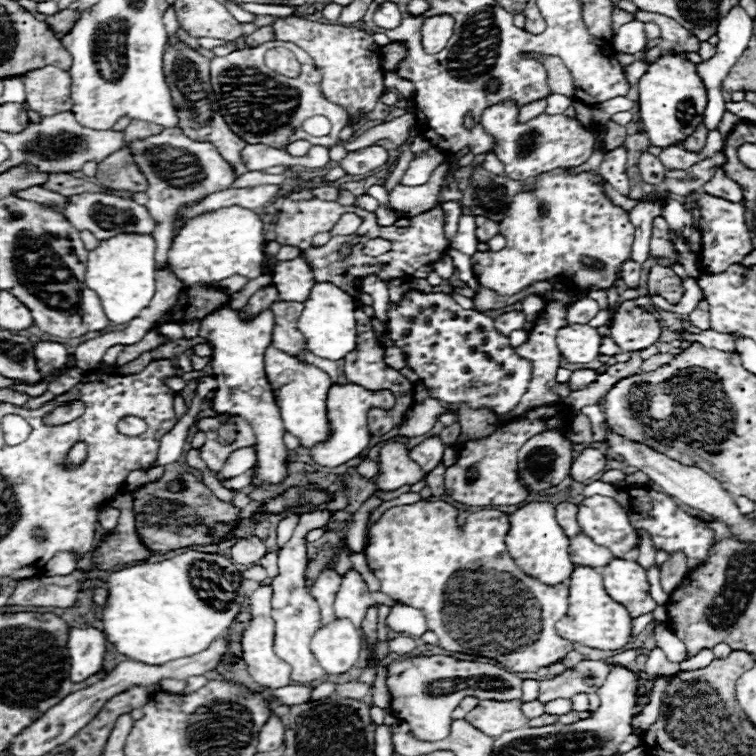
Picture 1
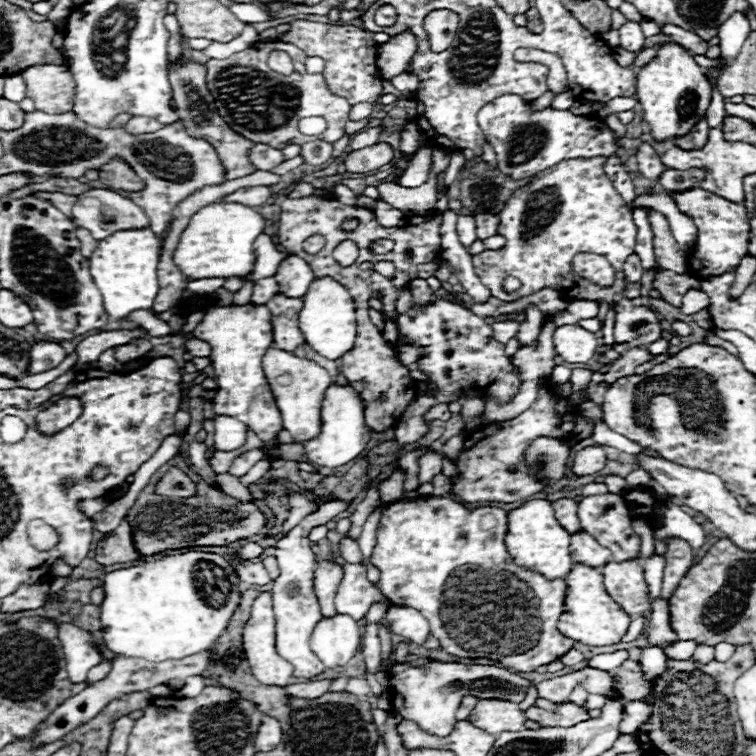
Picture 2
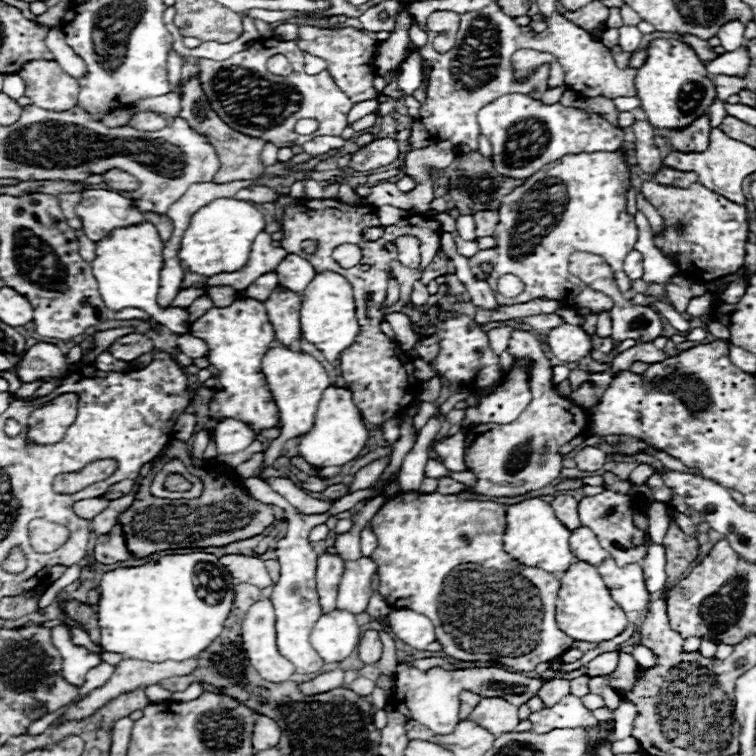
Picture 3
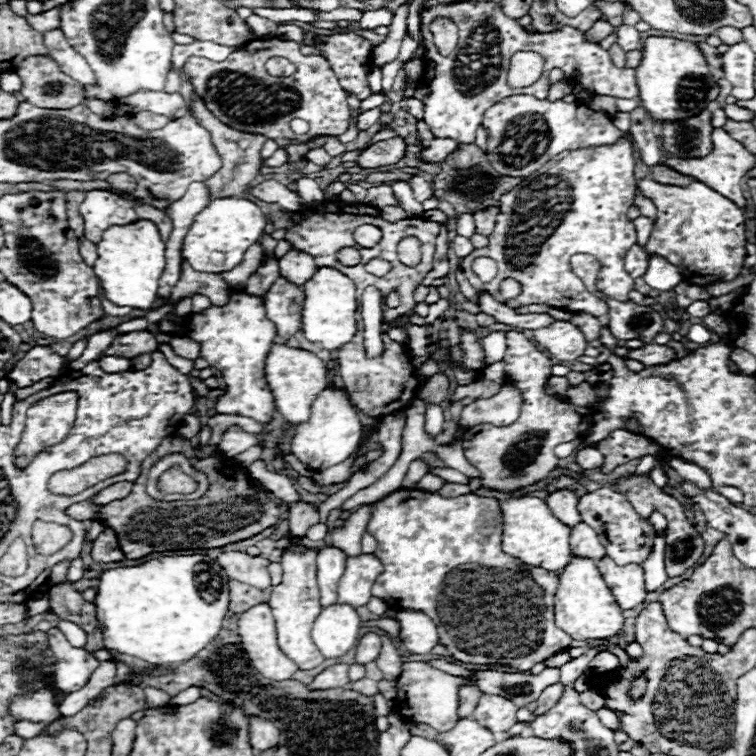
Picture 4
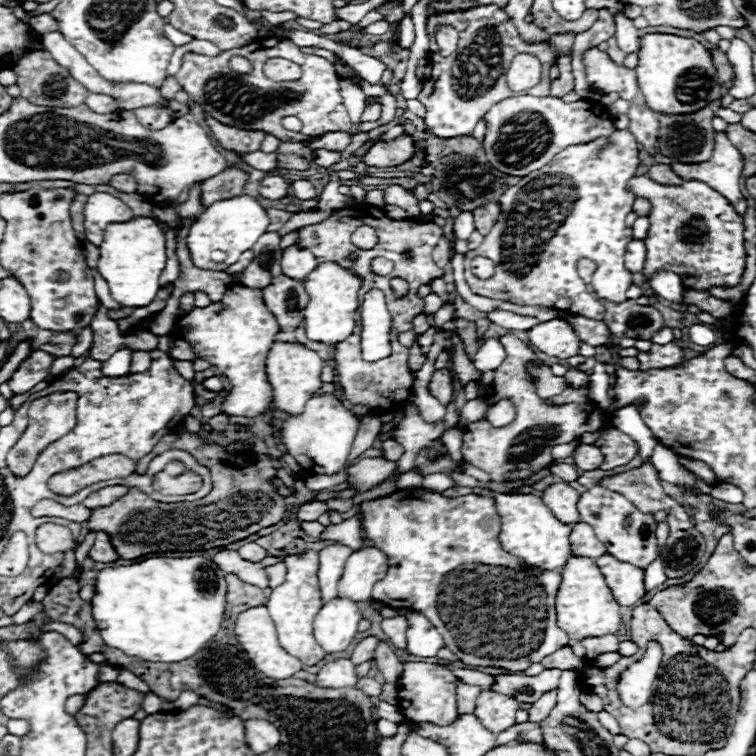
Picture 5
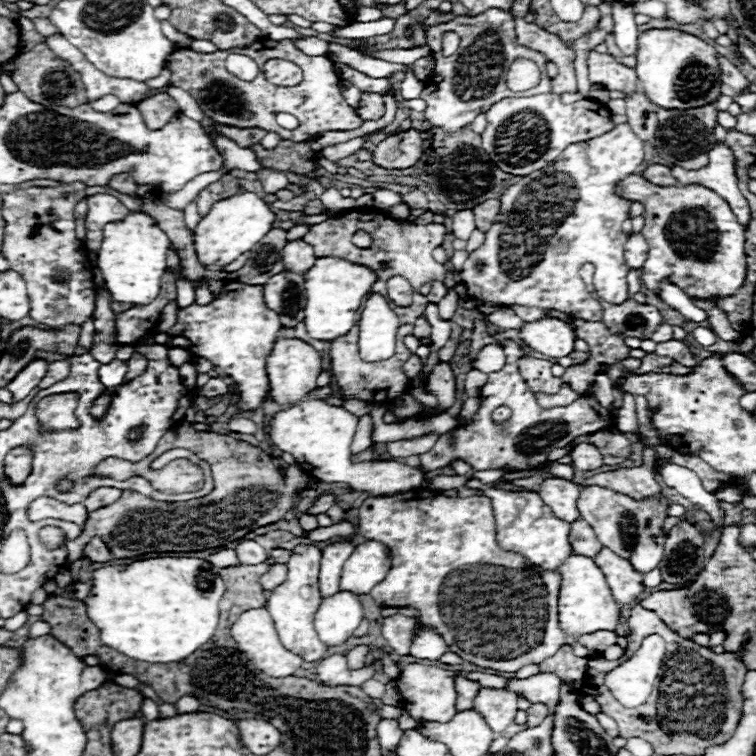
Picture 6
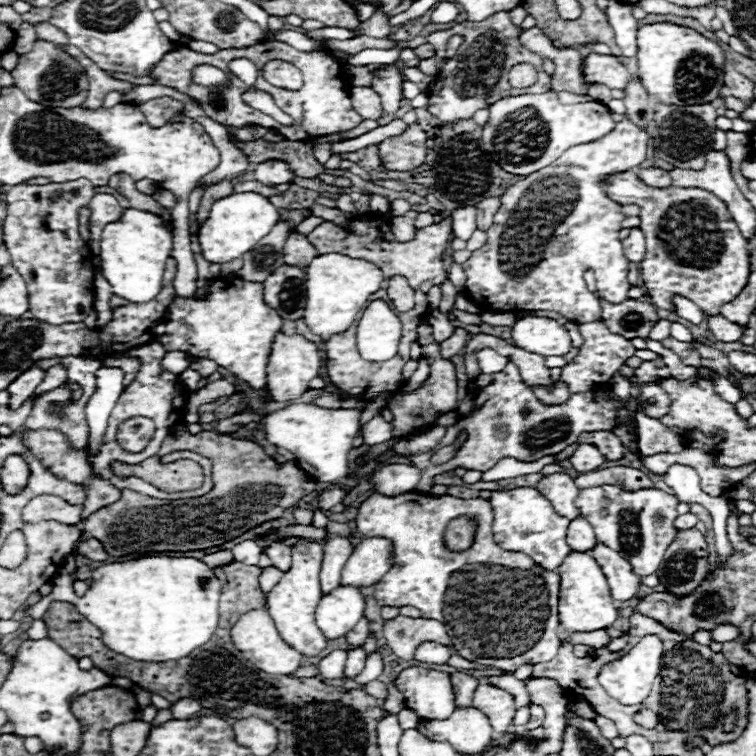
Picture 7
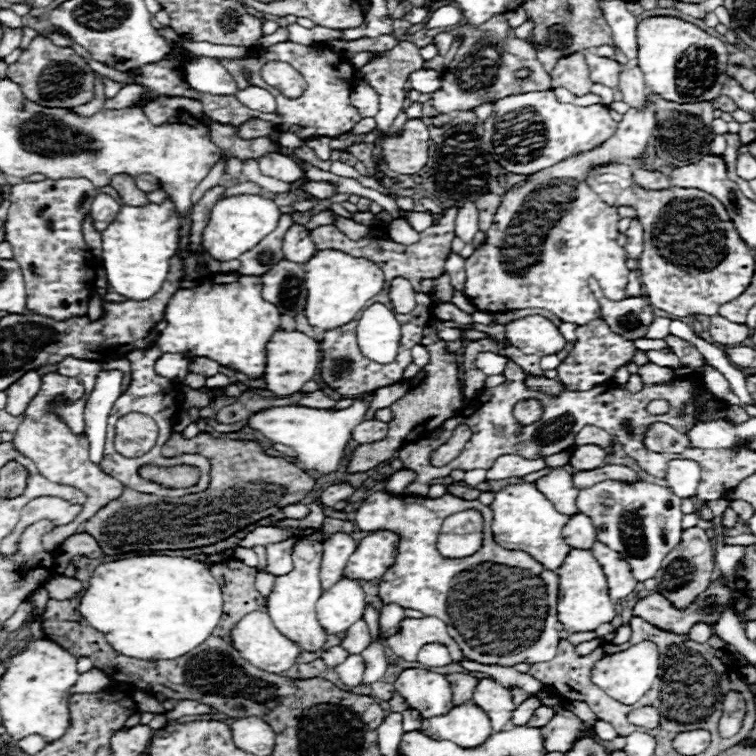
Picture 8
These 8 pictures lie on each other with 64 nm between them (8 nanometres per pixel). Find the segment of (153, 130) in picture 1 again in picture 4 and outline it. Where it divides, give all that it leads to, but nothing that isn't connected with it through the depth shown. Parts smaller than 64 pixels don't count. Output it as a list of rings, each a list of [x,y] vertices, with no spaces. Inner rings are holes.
[[[138,112],[138,114],[134,114],[134,122],[136,122],[136,126],[140,126],[144,130],[160,130],[170,122],[170,118],[158,116],[152,112]]]

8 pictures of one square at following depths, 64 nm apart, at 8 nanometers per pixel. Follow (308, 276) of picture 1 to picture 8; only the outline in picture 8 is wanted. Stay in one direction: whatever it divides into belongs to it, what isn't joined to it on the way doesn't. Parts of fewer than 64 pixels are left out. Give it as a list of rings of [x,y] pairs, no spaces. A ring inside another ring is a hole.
[[[294,224],[286,232],[282,252],[284,252],[286,260],[306,264],[316,254],[316,246],[314,246],[314,242],[310,238],[310,232],[302,224]]]

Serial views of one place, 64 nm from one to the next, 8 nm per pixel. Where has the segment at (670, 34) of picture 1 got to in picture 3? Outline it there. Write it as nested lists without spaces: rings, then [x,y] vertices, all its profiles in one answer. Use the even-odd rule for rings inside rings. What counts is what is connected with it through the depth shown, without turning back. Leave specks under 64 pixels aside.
[[[680,34],[680,40],[682,40],[684,44],[688,44],[702,60],[714,60],[714,58],[716,58],[714,48],[712,48],[706,40],[702,40],[702,38],[698,38],[698,36],[692,36],[692,34]]]

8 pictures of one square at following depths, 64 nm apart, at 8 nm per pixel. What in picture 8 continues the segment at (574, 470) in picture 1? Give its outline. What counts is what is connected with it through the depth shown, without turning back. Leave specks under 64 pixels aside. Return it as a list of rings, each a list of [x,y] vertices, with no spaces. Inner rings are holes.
[[[584,444],[584,446],[578,446],[570,458],[570,464],[576,472],[582,472],[582,470],[594,470],[594,468],[600,468],[602,462],[606,458],[606,452],[596,446],[596,444]]]

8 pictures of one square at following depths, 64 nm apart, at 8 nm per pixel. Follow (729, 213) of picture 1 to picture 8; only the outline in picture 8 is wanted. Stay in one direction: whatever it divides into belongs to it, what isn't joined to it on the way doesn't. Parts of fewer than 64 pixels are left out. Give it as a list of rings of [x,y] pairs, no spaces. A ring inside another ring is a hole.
[[[612,164],[598,168],[590,174],[588,184],[614,206],[632,206],[638,210],[640,224],[644,228],[644,252],[642,260],[638,260],[640,280],[654,308],[660,308],[668,314],[688,316],[688,314],[704,314],[716,316],[718,308],[730,300],[736,300],[748,286],[754,276],[754,254],[740,238],[734,228],[724,204],[710,196],[708,192],[696,188],[668,188],[668,190],[646,190],[634,184],[632,168],[626,164]]]

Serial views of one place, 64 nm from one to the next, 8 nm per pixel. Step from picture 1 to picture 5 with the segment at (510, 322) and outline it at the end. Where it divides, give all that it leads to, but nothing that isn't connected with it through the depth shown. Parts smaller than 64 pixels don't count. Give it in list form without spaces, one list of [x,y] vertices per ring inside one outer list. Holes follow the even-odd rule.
[[[488,338],[484,340],[484,344],[478,348],[476,356],[474,356],[474,366],[484,372],[484,370],[494,370],[498,368],[506,358],[504,346],[500,342],[500,338]]]

